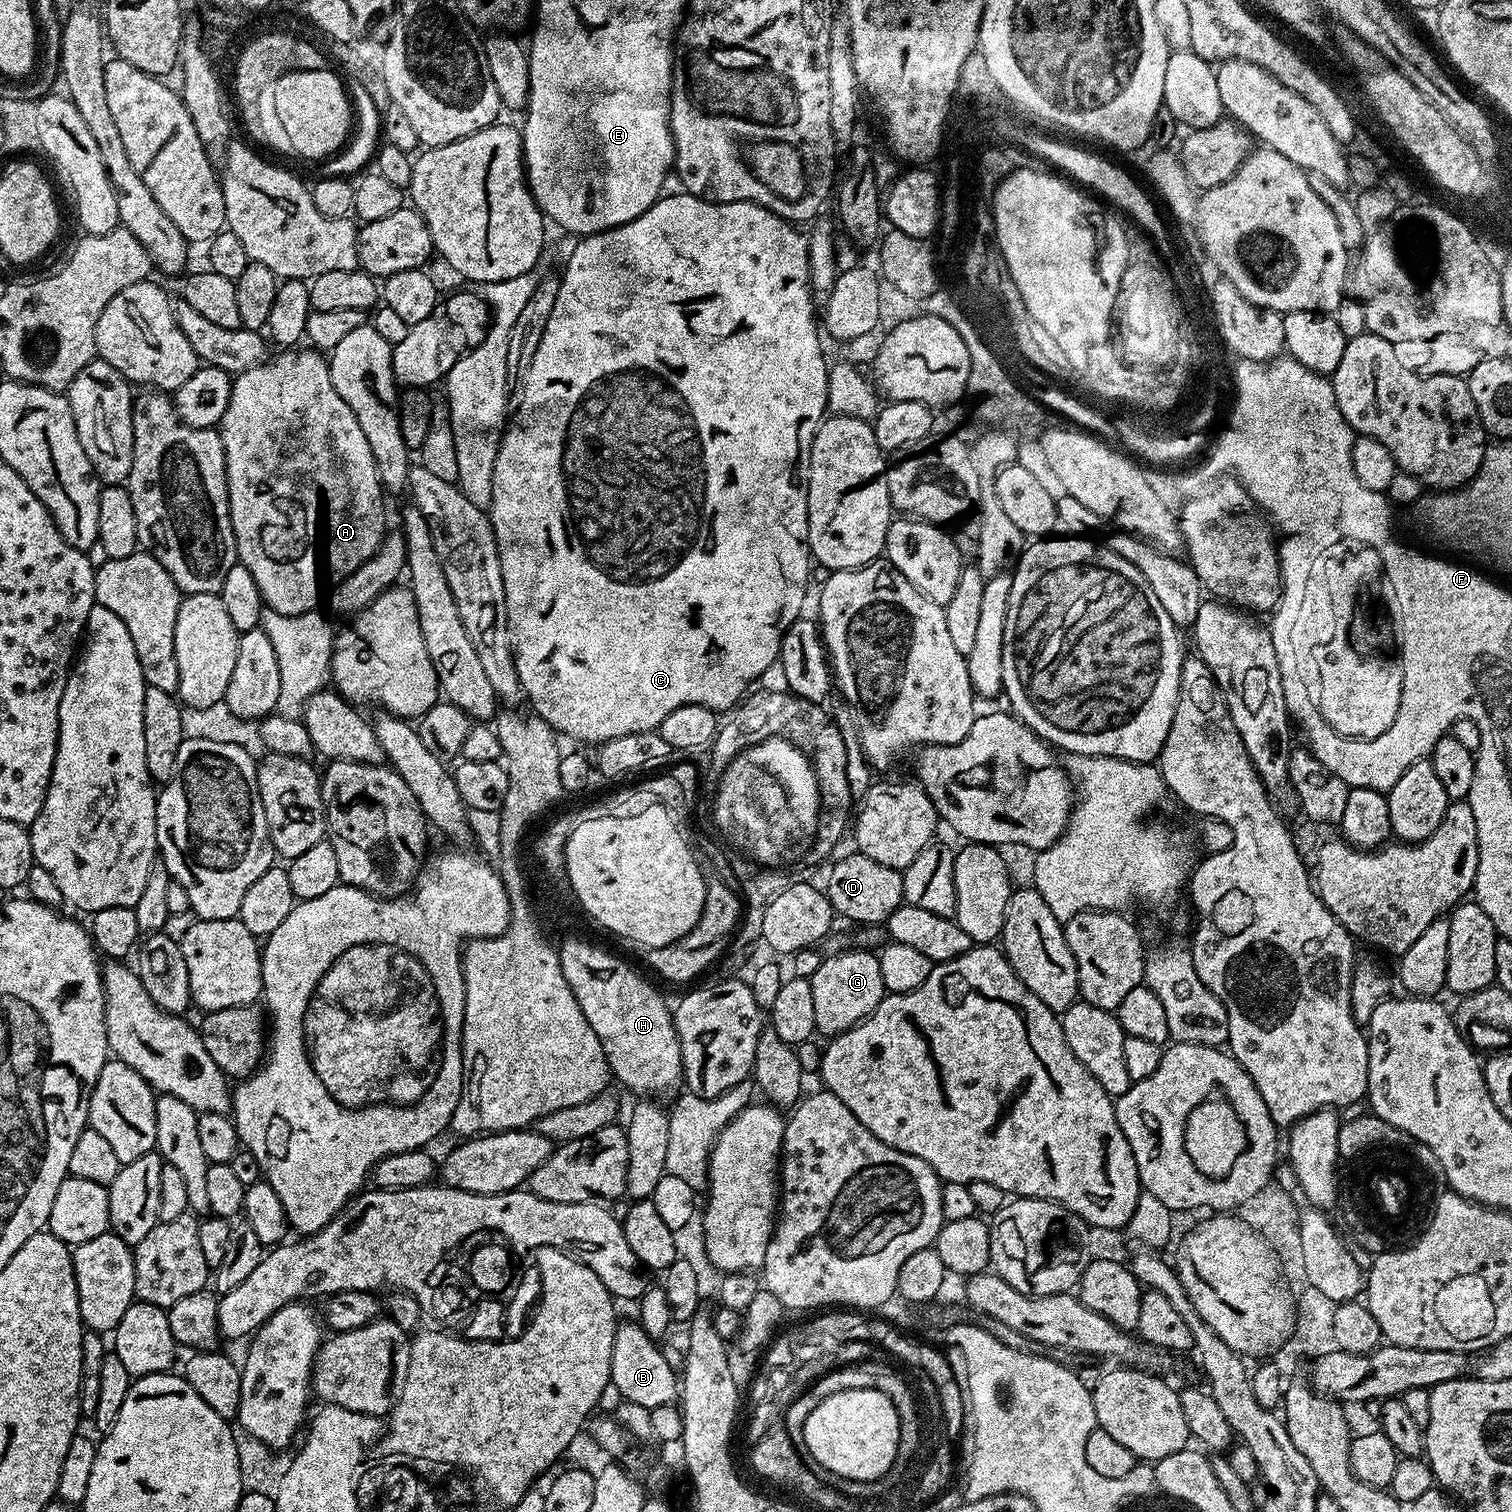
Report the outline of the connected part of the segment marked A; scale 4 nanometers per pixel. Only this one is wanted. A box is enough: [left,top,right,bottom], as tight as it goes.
[218,350,386,616]

